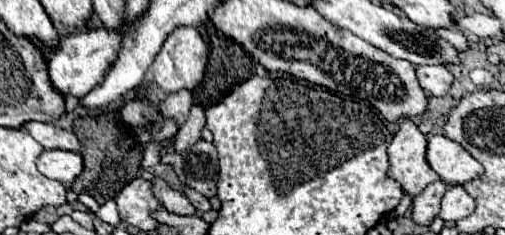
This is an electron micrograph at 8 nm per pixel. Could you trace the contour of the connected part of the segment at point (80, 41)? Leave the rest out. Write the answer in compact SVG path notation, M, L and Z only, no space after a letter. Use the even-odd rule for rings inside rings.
M94 28L88 32L66 36L60 48L48 58L48 78L52 88L62 96L76 96L76 98L90 92L94 84L102 82L102 72L106 72L106 64L114 60L114 48L118 48L118 36L122 36L122 28L120 30Z

